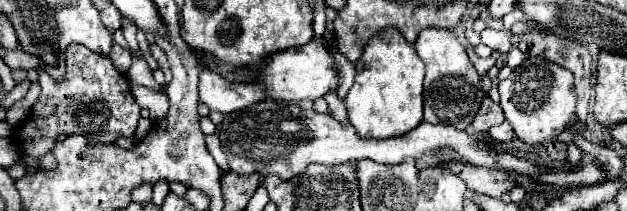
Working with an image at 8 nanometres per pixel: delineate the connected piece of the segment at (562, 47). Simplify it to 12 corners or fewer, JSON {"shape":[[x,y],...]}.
{"shape":[[531,23],[511,35],[513,47],[563,65],[575,75],[577,117],[587,121],[591,97],[589,49],[543,35]]}

